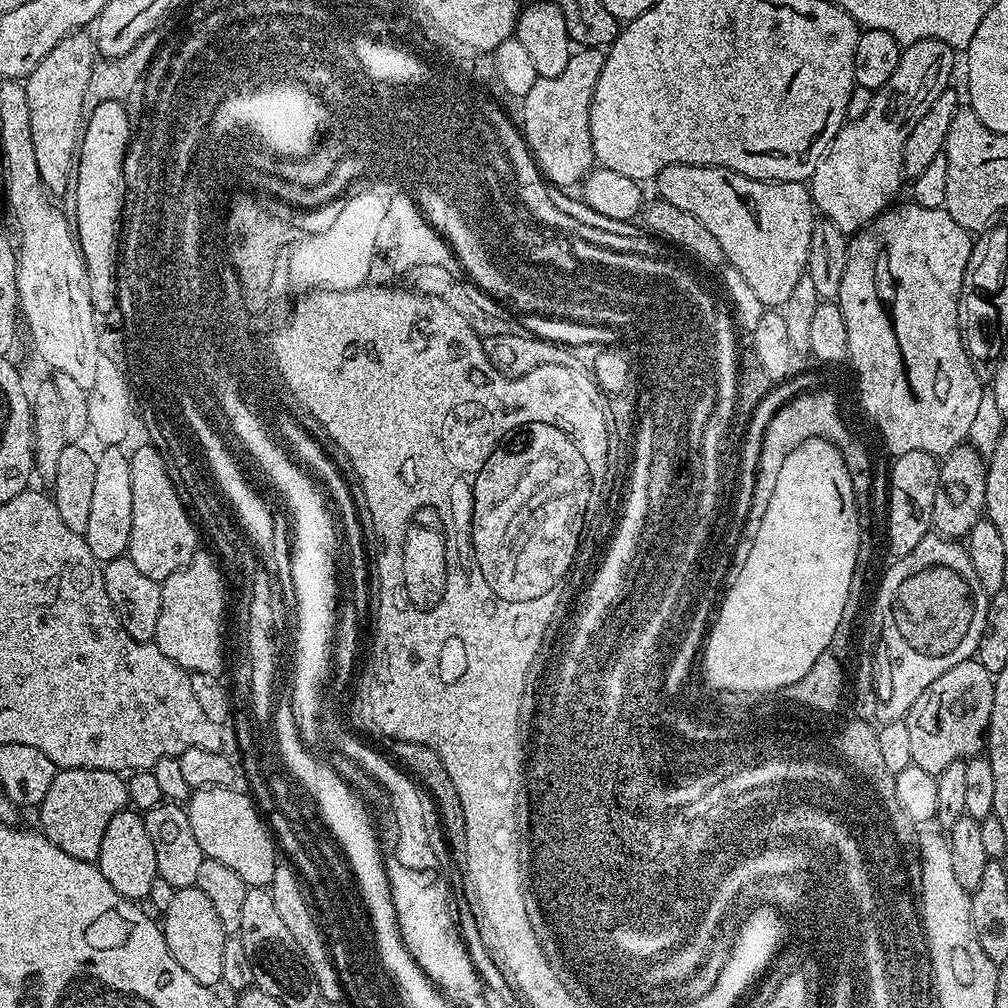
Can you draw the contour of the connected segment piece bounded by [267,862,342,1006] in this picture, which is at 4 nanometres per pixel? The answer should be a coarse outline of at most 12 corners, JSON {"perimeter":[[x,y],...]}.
{"perimeter":[[277,863],[267,885],[323,999],[342,1000],[329,941],[301,875]]}

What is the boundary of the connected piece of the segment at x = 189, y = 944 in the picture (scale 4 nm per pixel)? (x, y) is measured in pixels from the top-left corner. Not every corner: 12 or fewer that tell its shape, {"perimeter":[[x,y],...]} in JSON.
{"perimeter":[[177,888],[162,913],[174,962],[222,981],[226,933],[210,898]]}

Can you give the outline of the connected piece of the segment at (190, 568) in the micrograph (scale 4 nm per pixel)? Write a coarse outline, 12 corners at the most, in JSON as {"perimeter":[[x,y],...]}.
{"perimeter":[[198,550],[160,586],[155,644],[185,672],[224,664],[226,577]]}

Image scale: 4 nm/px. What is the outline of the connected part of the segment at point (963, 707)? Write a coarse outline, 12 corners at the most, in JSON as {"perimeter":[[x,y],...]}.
{"perimeter":[[950,666],[910,706],[911,763],[939,776],[979,756],[994,676]]}

